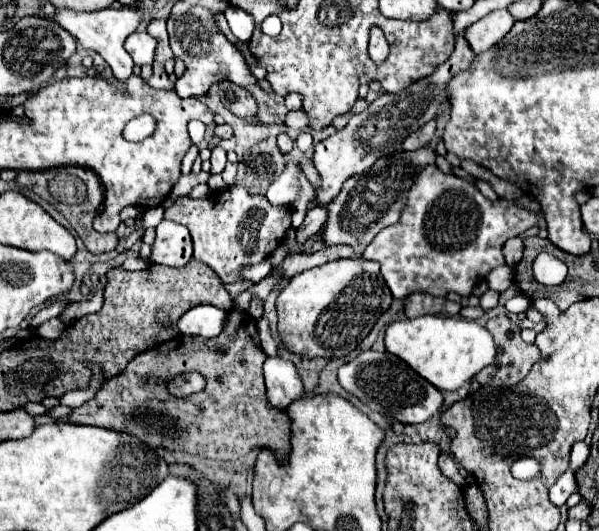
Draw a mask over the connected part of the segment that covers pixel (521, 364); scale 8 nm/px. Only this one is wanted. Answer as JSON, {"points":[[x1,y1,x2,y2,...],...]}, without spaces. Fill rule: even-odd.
{"points":[[497,315,489,319,485,327,489,329,497,343,497,361,493,363,495,371,477,373,477,381,481,379,481,383,501,387,517,385,527,377,529,369,537,363,539,359,537,345,525,343,521,339,519,325,507,315]]}

